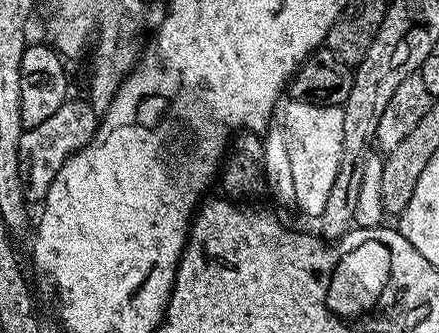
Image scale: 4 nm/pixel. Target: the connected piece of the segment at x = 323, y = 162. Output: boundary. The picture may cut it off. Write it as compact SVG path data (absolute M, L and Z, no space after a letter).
M290 102L286 106L284 131L298 204L304 206L308 213L320 216L325 210L325 201L329 199L333 181L336 180L342 163L343 107L331 104L317 106L314 102Z

